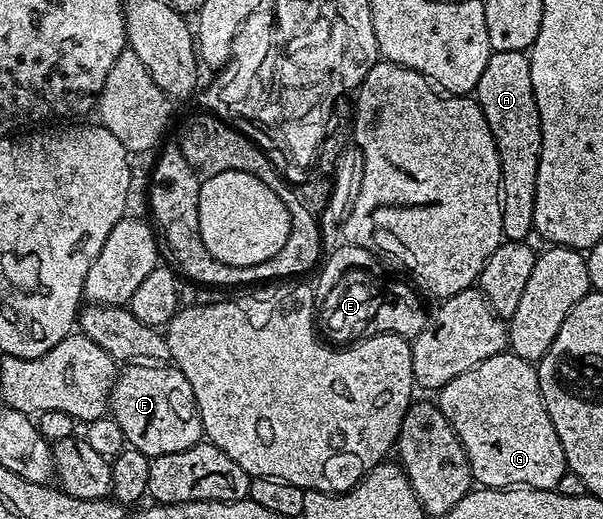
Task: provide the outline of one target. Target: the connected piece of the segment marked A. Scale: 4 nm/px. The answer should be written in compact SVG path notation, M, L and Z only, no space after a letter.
M524 51L493 52L478 82L476 101L492 129L502 166L502 234L510 241L529 240L534 231L536 177L542 148L542 126L532 93L529 54Z

